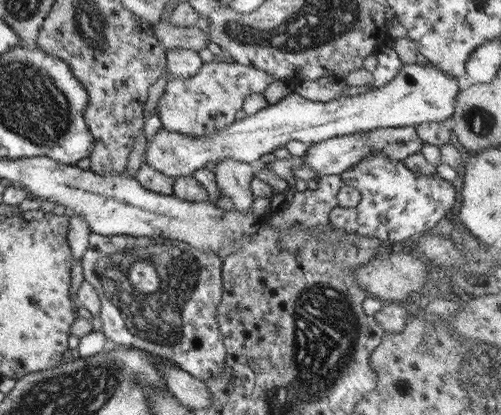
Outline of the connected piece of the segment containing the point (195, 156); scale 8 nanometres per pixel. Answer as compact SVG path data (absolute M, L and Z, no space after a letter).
M401 64L400 72L396 74L394 80L390 80L382 87L375 90L348 97L342 96L334 101L330 100L326 103L311 102L298 96L298 94L290 93L287 97L259 110L253 115L247 115L244 119L233 121L230 126L217 131L210 137L188 137L174 132L164 131L160 128L150 141L146 143L144 165L150 165L154 170L171 177L188 176L198 169L204 169L206 162L216 162L222 159L232 159L249 163L251 165L258 164L258 158L262 154L268 154L276 150L276 148L284 147L286 142L290 140L298 140L305 145L310 146L321 140L328 140L343 135L352 135L364 131L382 128L396 127L416 127L418 124L426 124L430 122L449 122L453 111L453 101L458 93L459 85L452 76L444 74L442 70L434 68L434 66L418 66L418 64Z

